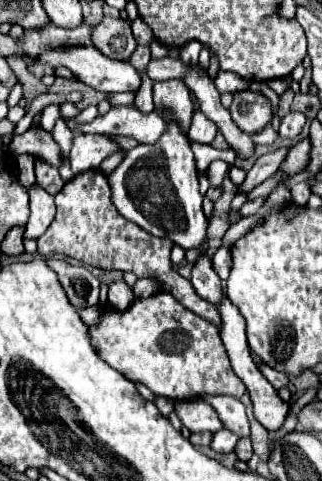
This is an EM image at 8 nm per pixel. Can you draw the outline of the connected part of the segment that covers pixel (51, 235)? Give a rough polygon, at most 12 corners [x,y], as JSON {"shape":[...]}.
{"shape":[[101,171],[55,195],[39,255],[155,279],[219,323],[169,259],[173,241],[127,221]]}

